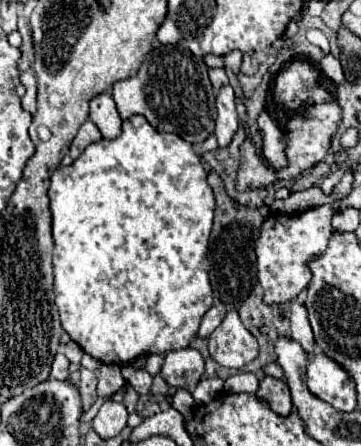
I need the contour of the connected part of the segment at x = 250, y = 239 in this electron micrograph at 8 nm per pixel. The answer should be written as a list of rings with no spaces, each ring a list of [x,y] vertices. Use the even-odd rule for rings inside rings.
[[[214,171],[208,175],[208,185],[212,187],[216,197],[216,215],[214,215],[214,227],[212,227],[210,251],[208,251],[208,259],[212,267],[210,283],[212,283],[212,291],[216,299],[220,299],[224,305],[238,305],[250,297],[252,289],[258,283],[256,265],[254,265],[254,239],[258,237],[258,229],[262,221],[268,217],[270,209],[268,207],[250,209],[250,207],[234,203],[226,195],[222,179]]]

